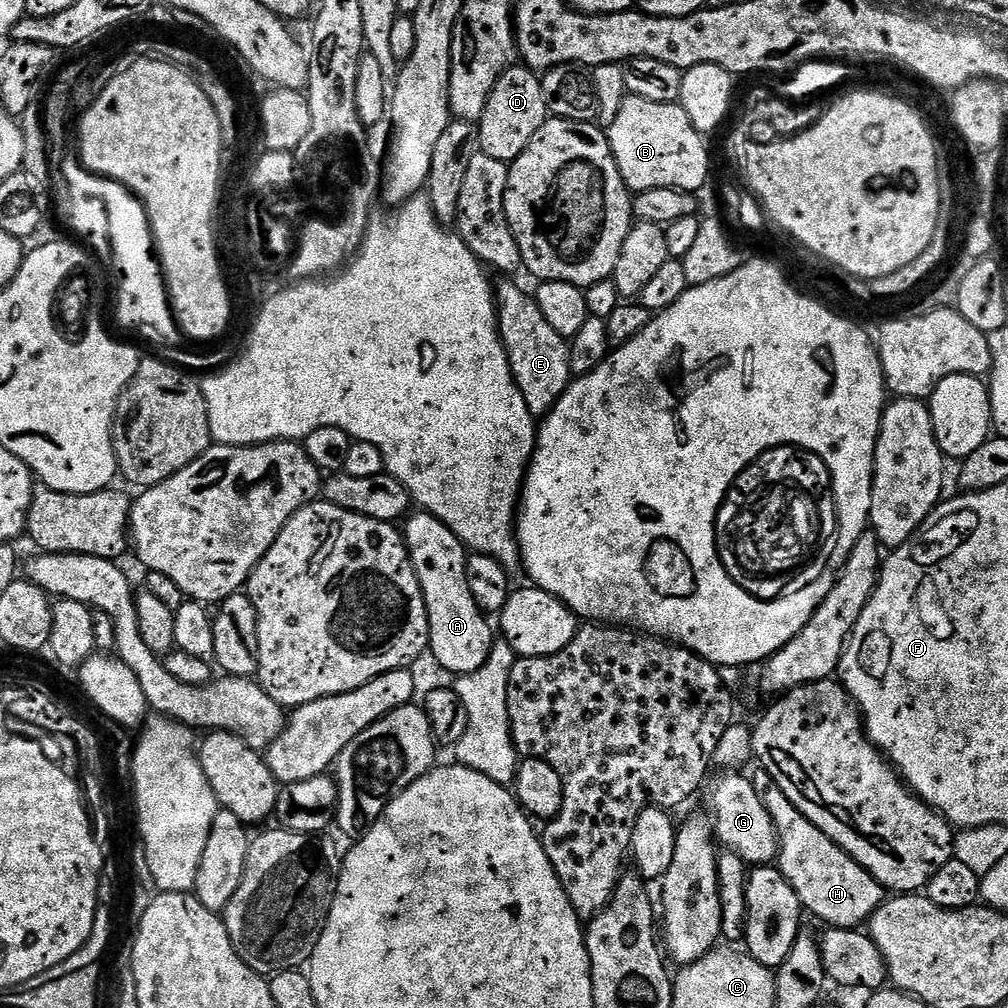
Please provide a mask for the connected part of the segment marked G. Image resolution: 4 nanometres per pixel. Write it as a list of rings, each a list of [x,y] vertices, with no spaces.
[[[728,770],[720,776],[716,781],[713,779],[712,784],[712,812],[710,811],[710,819],[714,825],[714,836],[727,851],[738,854],[738,858],[742,858],[744,863],[749,866],[768,866],[777,859],[778,856],[778,833],[774,822],[770,818],[770,814],[766,810],[766,806],[762,806],[762,798],[758,798],[758,794],[754,790],[751,779],[747,775],[741,774],[736,770]]]

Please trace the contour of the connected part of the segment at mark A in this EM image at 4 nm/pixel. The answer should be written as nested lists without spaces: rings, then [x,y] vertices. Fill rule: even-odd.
[[[416,510],[403,521],[402,535],[404,545],[408,548],[408,556],[416,571],[416,577],[420,583],[420,589],[426,602],[428,611],[428,643],[430,656],[437,660],[446,671],[452,672],[453,677],[465,676],[474,670],[478,670],[486,662],[494,643],[492,628],[488,625],[489,617],[474,602],[474,594],[470,594],[470,582],[466,582],[466,562],[468,556],[463,544],[460,543],[452,531],[450,531],[437,516],[431,516],[429,512]]]

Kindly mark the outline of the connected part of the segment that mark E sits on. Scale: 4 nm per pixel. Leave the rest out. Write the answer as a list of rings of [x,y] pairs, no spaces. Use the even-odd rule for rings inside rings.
[[[511,279],[501,280],[504,281],[501,284],[497,283],[494,288],[496,326],[500,330],[500,340],[508,355],[510,370],[514,374],[514,382],[518,386],[522,398],[526,398],[526,406],[530,410],[530,414],[537,418],[543,418],[556,405],[558,398],[562,398],[562,394],[574,379],[570,370],[570,354],[568,353],[570,344],[565,337],[558,334],[558,330],[554,330],[554,326],[550,326],[550,322],[546,322],[546,314],[542,314],[542,310],[536,305],[535,299],[529,293],[527,296],[518,285],[511,284],[508,281]]]

